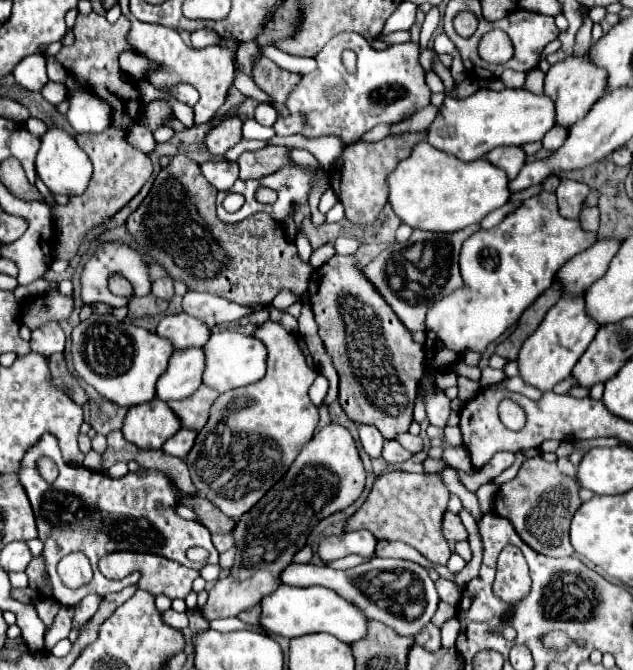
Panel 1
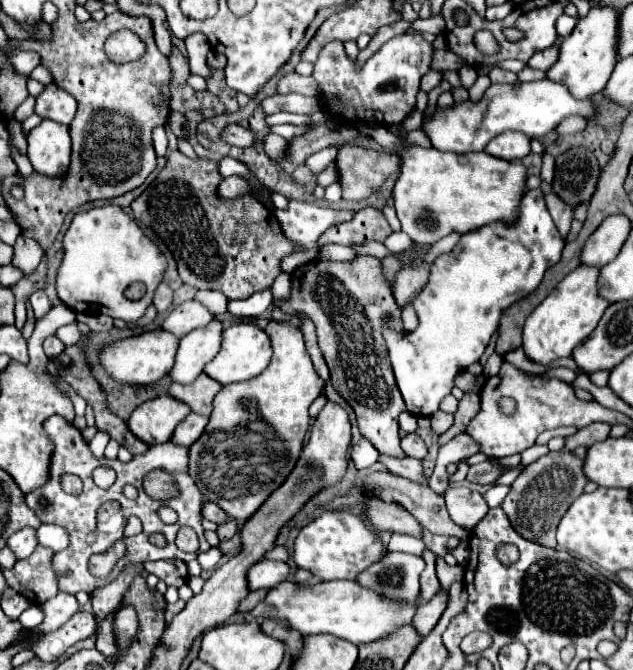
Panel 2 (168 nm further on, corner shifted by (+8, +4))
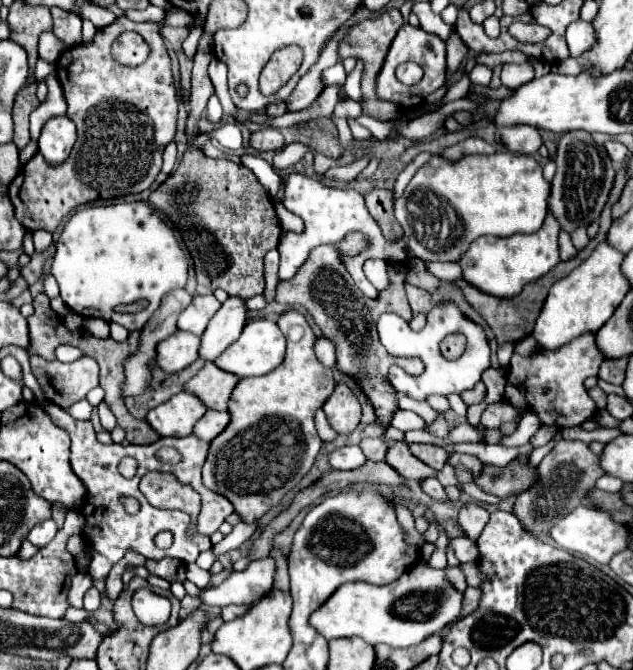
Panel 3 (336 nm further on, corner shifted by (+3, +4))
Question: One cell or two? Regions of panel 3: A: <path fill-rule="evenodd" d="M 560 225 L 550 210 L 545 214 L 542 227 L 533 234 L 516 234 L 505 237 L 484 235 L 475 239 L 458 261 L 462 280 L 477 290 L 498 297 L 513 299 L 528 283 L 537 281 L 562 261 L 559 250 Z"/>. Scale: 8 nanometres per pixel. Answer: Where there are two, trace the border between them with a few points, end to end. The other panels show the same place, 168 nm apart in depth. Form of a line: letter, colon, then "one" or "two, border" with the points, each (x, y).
A: one

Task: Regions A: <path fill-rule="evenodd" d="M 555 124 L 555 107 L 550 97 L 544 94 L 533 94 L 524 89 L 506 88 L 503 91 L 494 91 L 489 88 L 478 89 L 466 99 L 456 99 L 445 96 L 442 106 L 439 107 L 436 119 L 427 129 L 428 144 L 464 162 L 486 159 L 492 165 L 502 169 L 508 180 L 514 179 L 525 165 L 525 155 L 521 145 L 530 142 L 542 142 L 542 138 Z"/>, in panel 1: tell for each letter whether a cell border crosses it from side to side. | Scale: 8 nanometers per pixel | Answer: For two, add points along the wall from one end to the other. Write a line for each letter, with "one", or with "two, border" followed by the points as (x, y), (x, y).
A: two, border (520, 146), (495, 146), (483, 158)

